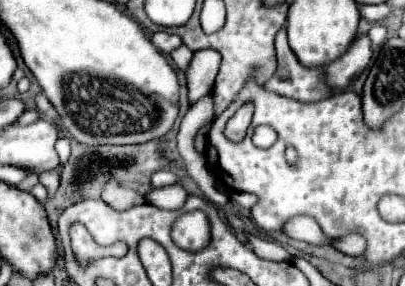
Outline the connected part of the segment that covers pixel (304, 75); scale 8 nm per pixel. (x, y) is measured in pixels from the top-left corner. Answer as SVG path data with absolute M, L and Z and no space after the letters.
M285 28L277 32L275 50L277 50L277 70L263 86L265 90L279 96L295 98L299 102L317 102L331 94L331 90L325 84L321 86L323 68L305 68L297 62L295 54L287 44Z

